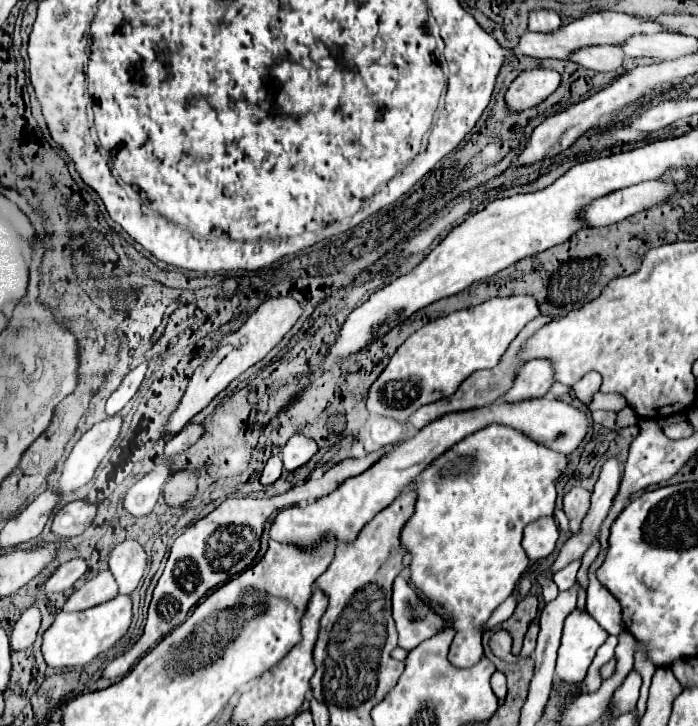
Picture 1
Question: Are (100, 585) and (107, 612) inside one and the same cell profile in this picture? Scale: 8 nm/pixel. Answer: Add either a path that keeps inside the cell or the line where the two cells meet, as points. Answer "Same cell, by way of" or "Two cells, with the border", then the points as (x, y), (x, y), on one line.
Two cells, with the border (62, 609), (67, 612), (85, 611), (96, 605), (101, 605), (119, 594)

